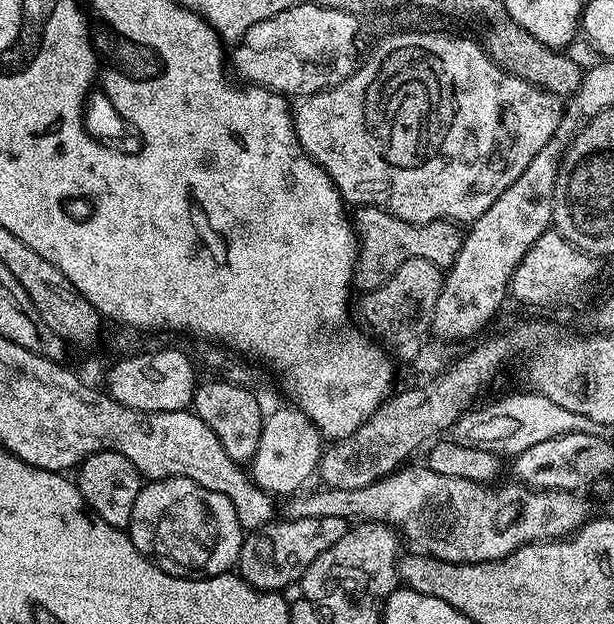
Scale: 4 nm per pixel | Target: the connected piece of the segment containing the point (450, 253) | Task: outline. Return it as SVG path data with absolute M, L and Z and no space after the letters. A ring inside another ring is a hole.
M356 206L353 226L357 240L357 254L353 264L353 283L360 292L376 291L405 261L424 259L433 261L440 269L450 269L463 244L464 228L449 219L432 223L410 223L401 217L382 211L379 207Z

